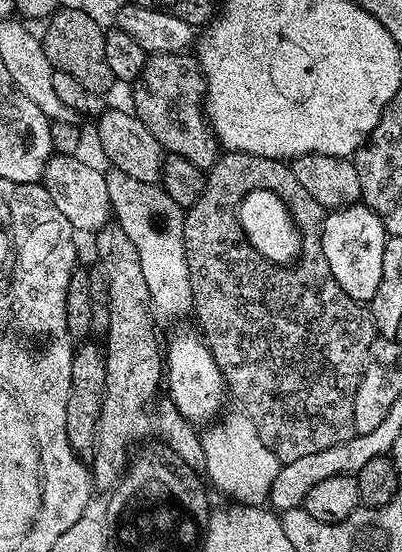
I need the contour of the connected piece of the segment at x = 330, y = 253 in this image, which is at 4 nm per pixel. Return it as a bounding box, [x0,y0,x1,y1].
[322,206,386,305]

